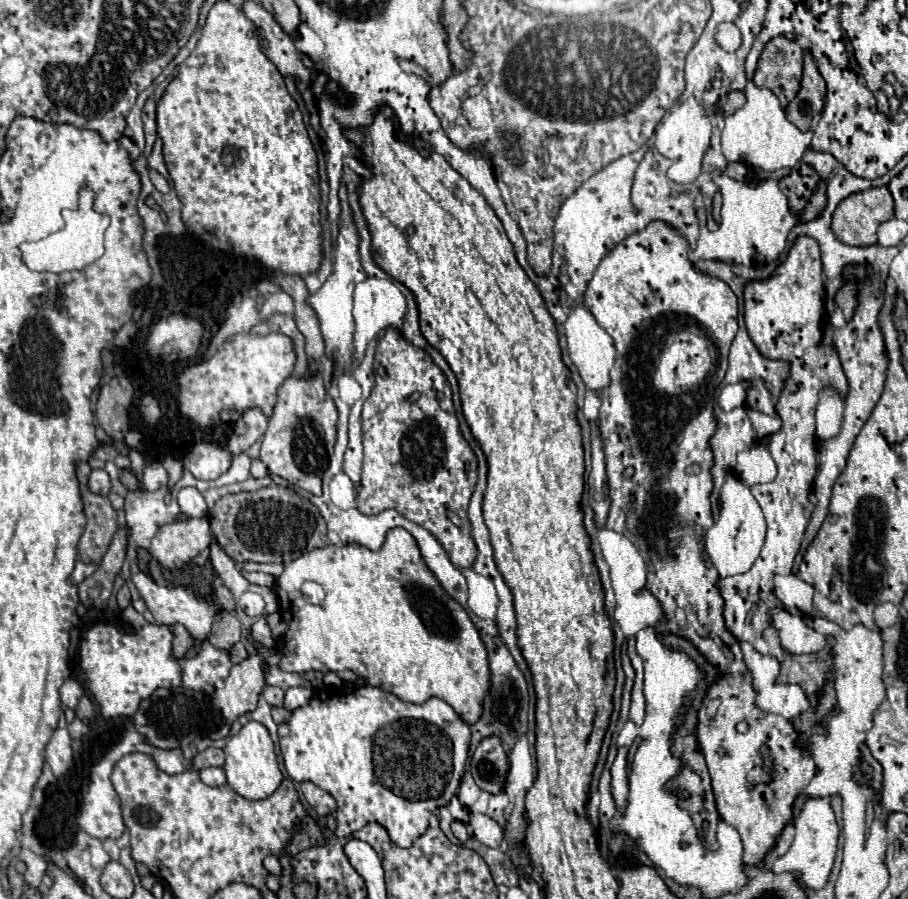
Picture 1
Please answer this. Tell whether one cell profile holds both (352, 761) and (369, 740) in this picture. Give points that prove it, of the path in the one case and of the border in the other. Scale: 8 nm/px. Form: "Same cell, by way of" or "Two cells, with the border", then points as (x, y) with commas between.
Same cell, by way of (361, 752)

